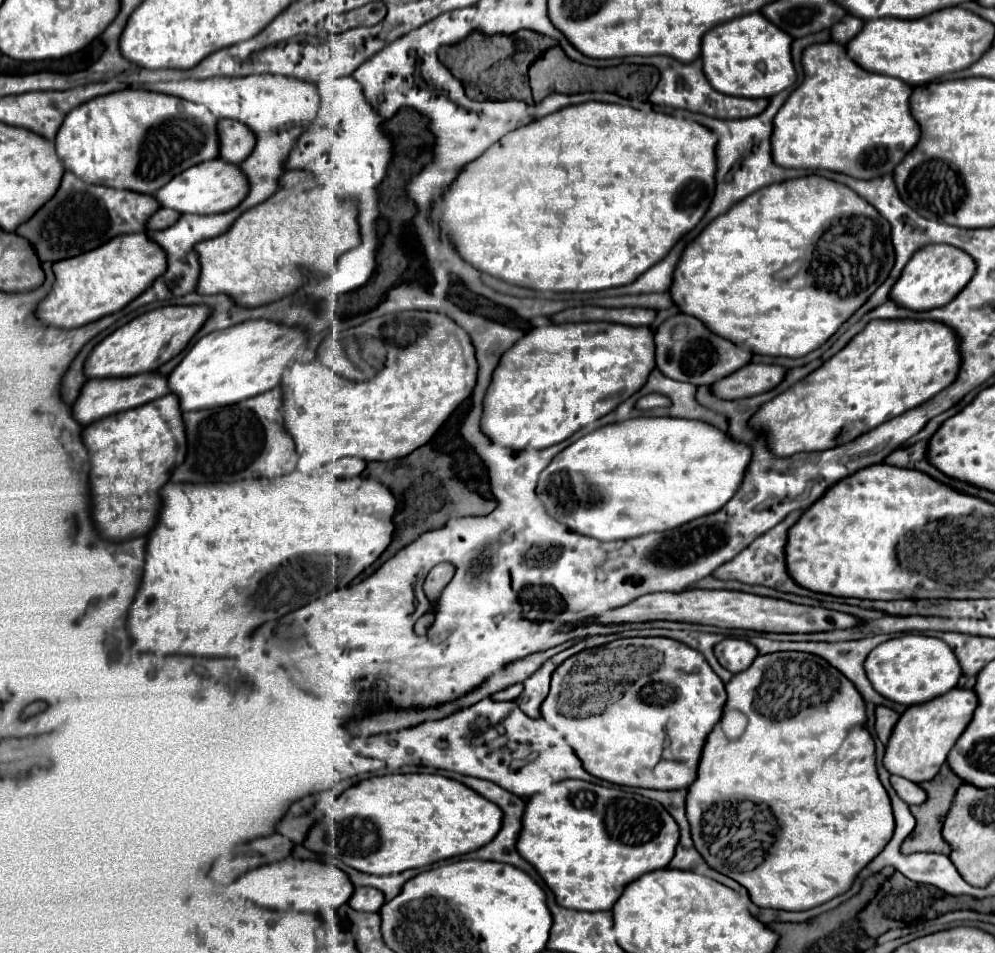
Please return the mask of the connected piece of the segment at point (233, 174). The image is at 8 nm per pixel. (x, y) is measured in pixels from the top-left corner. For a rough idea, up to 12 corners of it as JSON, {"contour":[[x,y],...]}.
{"contour":[[205,161],[151,197],[159,207],[213,215],[249,187],[237,165]]}

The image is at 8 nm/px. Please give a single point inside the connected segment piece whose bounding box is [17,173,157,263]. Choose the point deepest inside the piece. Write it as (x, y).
(78, 218)

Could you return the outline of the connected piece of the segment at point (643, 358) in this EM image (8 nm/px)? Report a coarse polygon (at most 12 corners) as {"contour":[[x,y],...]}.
{"contour":[[537,327],[499,359],[481,431],[557,445],[639,391],[651,329]]}

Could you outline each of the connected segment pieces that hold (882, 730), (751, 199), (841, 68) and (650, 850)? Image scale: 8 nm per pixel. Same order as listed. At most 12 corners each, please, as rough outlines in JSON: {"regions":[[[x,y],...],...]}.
{"regions":[[[881,707],[875,709],[875,731],[887,743],[899,713]],[[819,175],[683,249],[681,313],[757,355],[821,347],[887,279],[891,227]],[[843,45],[803,51],[773,119],[779,167],[893,173],[911,87]],[[567,779],[533,795],[519,855],[565,909],[611,909],[669,865],[665,807]]]}

